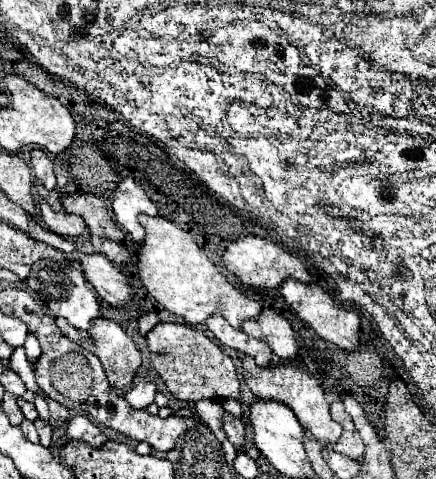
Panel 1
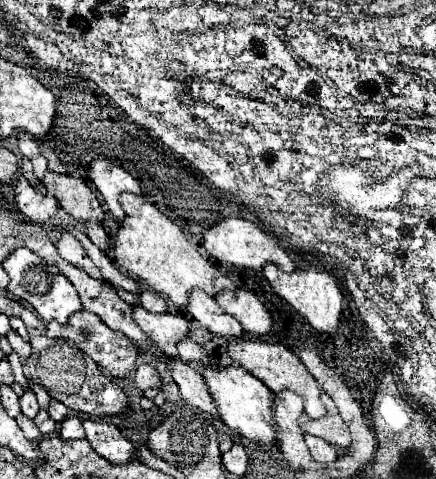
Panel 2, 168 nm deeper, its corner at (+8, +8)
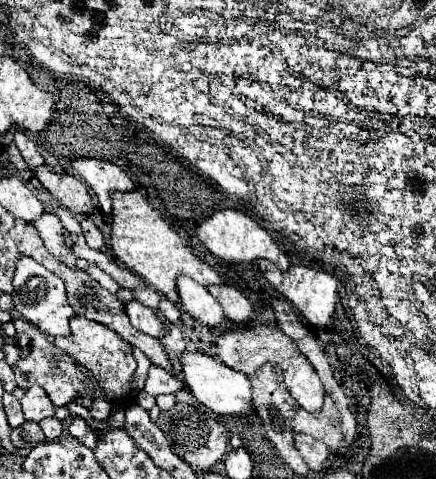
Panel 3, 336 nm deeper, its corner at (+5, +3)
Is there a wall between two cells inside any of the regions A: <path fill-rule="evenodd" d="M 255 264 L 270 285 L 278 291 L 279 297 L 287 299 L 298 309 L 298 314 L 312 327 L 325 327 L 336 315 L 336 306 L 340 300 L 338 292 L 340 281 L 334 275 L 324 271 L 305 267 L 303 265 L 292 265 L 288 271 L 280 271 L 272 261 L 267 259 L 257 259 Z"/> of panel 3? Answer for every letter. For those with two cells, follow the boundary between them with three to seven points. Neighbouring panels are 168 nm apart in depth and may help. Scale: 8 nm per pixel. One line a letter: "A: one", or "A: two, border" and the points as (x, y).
A: one

